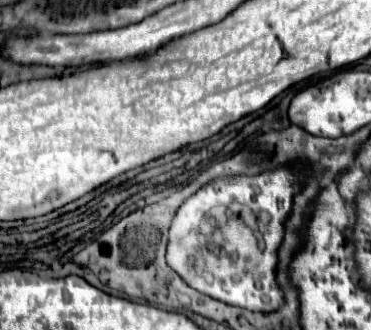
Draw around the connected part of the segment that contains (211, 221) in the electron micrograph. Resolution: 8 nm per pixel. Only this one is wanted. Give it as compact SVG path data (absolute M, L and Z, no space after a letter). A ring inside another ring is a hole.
M299 165L285 167L271 171L269 175L255 175L255 177L241 177L241 179L213 179L205 187L201 187L195 195L191 195L181 209L177 211L173 225L169 229L169 245L167 245L167 263L197 291L219 299L223 303L229 303L233 307L249 309L249 311L275 311L279 305L283 305L283 295L277 289L275 283L275 265L277 265L277 247L283 239L283 221L291 209L293 195L299 191L301 175ZM251 209L255 215L261 211L269 213L269 223L263 225L257 221L259 231L263 231L263 243L255 237L253 229L243 221L239 211Z

